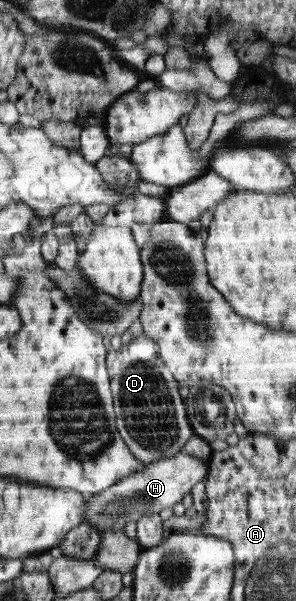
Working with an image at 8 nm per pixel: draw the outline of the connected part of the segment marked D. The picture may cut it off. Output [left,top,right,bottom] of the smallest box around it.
[106,335,198,465]

